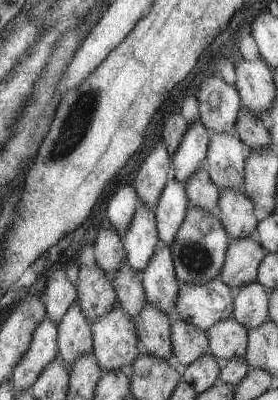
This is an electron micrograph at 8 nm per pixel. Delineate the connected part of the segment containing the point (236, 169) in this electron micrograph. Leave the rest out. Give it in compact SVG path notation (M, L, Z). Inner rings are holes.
M211 133L209 148L203 161L212 183L222 190L245 190L245 163L251 149L237 135Z

